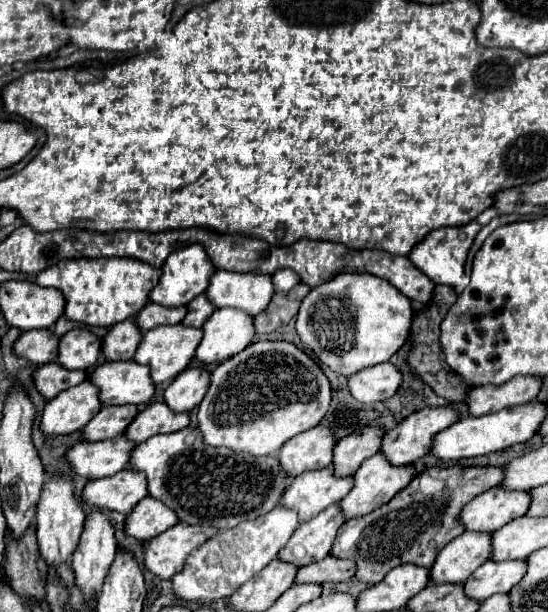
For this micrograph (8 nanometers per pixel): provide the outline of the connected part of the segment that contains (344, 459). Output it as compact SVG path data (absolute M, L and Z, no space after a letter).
M362 427L352 435L340 439L334 447L334 471L336 475L354 475L364 459L380 453L382 427Z

